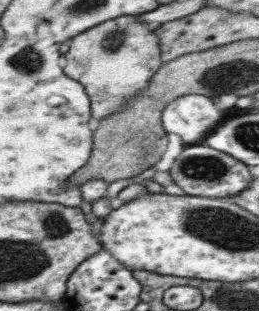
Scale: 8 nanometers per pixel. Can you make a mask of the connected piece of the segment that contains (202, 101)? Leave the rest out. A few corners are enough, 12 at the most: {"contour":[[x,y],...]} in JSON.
{"contour":[[183,95],[160,115],[167,135],[199,144],[221,122],[214,98]]}

